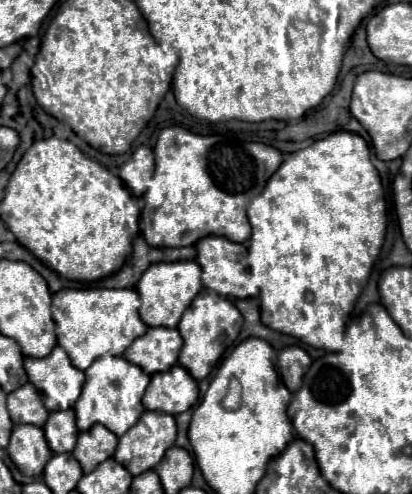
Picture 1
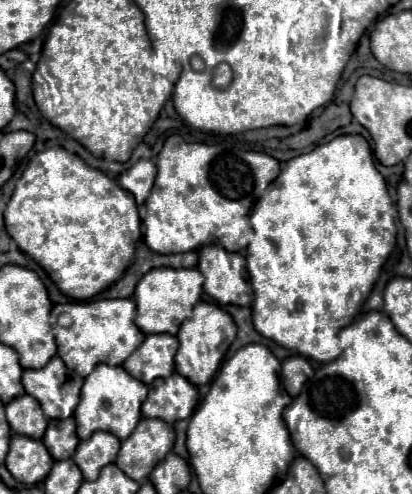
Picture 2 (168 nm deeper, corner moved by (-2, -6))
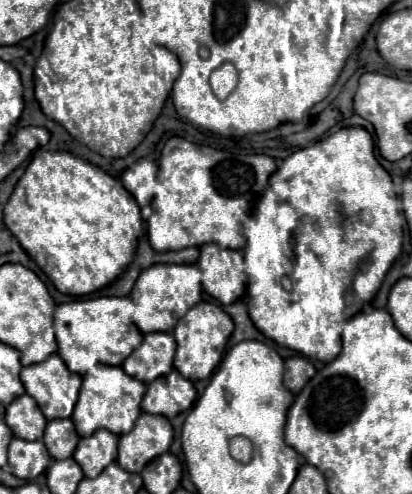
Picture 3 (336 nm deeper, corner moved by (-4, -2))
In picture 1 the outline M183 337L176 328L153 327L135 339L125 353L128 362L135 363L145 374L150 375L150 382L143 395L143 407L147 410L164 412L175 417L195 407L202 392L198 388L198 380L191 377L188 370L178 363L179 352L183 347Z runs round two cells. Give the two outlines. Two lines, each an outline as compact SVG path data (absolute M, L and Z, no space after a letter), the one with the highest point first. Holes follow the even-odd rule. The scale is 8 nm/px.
M147 328L147 332L135 339L122 355L145 374L153 375L170 370L178 363L183 344L183 337L176 328Z
M175 363L170 370L150 375L143 407L175 417L194 408L200 400L202 392L197 383L188 370Z

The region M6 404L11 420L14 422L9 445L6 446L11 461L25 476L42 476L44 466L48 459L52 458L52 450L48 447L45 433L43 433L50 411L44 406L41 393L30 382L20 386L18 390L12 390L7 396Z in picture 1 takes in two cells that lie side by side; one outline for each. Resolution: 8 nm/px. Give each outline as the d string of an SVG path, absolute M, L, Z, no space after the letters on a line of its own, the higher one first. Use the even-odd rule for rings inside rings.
M30 382L12 390L7 396L7 409L14 425L33 424L44 427L50 411L44 406L41 393Z
M33 424L14 425L6 451L16 469L31 477L42 476L44 466L52 458L43 428Z

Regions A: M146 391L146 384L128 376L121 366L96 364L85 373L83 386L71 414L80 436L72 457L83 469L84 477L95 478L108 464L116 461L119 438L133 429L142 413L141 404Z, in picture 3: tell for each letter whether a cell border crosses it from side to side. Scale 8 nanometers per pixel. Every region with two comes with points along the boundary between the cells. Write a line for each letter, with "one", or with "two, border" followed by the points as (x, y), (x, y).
A: two, border (120, 436), (105, 428), (100, 428), (89, 435), (80, 437)

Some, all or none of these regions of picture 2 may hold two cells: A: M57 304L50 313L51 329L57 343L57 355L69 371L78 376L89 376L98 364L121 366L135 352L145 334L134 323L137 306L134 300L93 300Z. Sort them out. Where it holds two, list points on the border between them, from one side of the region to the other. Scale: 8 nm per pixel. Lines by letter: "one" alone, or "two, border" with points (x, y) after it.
A: one

